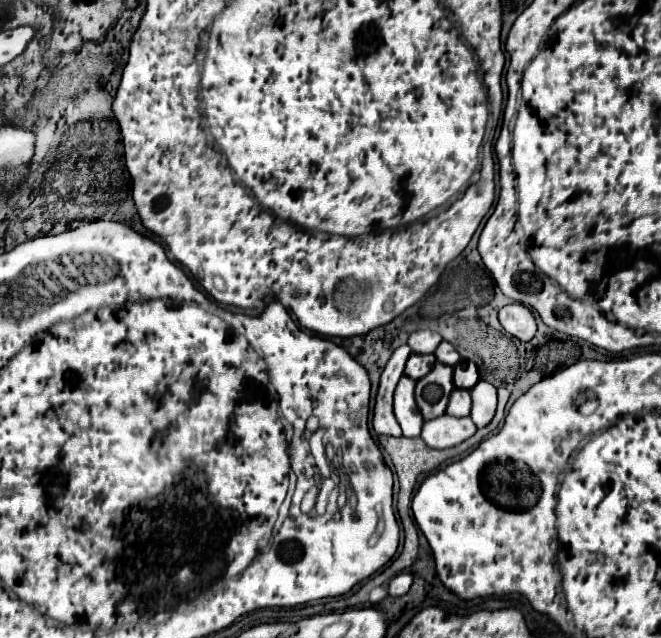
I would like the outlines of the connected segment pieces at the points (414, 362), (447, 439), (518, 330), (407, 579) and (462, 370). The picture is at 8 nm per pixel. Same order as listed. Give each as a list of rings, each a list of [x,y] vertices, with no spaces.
[[[412,354],[412,356],[408,358],[408,362],[406,362],[404,374],[406,374],[408,378],[412,378],[412,380],[418,380],[418,378],[422,378],[424,374],[428,374],[428,370],[432,370],[434,362],[436,362],[436,356],[434,356],[434,354],[428,354],[428,356]]]
[[[444,414],[432,422],[424,422],[420,436],[430,448],[452,448],[452,446],[458,446],[460,442],[464,442],[466,438],[470,438],[476,430],[478,428],[474,426],[474,422],[468,416],[452,418],[448,414]]]
[[[508,304],[508,306],[504,306],[504,308],[500,310],[500,324],[502,324],[502,328],[504,328],[510,336],[514,336],[514,338],[518,338],[518,340],[522,340],[522,342],[532,340],[534,334],[536,334],[534,316],[532,316],[532,312],[530,312],[526,306],[522,306],[522,304]]]
[[[398,574],[390,582],[390,596],[404,596],[412,586],[412,574]]]
[[[462,360],[454,366],[454,384],[456,384],[456,388],[470,390],[478,380],[480,380],[480,376],[478,376],[478,368],[476,368],[474,362]]]

